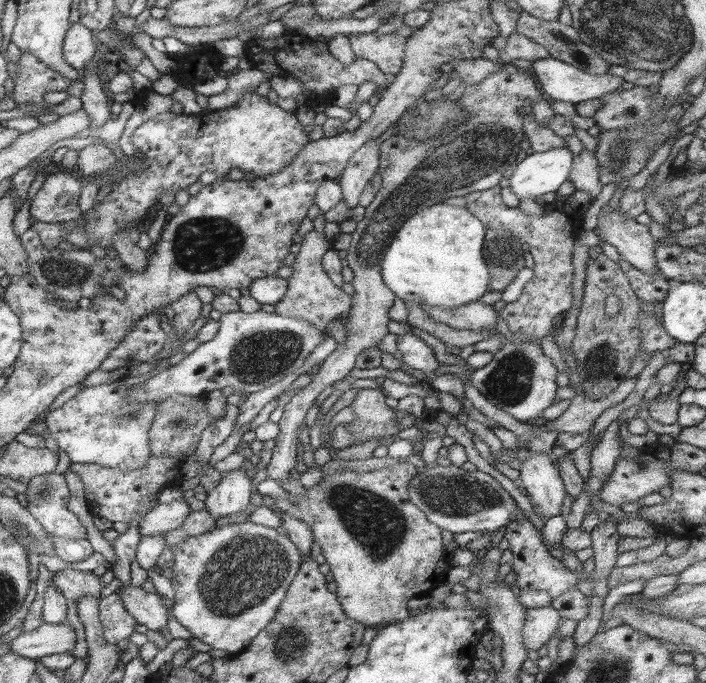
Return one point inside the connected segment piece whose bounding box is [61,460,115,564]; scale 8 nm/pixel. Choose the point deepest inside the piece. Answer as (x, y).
(76, 505)

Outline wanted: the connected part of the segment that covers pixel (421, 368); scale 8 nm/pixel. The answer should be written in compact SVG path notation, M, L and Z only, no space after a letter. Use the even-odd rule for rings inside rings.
M403 334L399 336L397 346L397 350L401 352L401 364L407 364L411 370L421 372L425 382L431 382L435 378L435 372L441 368L441 364L437 364L435 354L423 340L419 340L415 334Z

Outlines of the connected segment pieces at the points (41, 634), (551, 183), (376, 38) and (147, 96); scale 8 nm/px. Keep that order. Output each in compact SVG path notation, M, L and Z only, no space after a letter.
M41 624L35 630L23 632L15 640L11 640L9 650L17 656L39 660L49 654L63 654L67 650L73 650L73 644L73 628L61 624Z
M553 148L541 154L531 154L509 178L509 188L517 200L535 200L547 192L557 192L567 180L573 166L573 156L565 148Z
M349 34L345 36L357 58L365 58L377 64L385 74L397 76L403 68L403 54L407 38L395 34Z
M145 90L145 92L135 92L133 100L133 112L129 116L129 120L125 122L125 128L123 128L123 134L121 138L117 140L117 146L119 150L123 152L123 156L135 156L137 154L137 148L133 148L133 142L131 142L131 136L133 132L145 124L147 120L151 120L153 116L157 114L163 114L163 112L169 112L171 106L175 106L173 98L171 96L161 96L161 94L155 94L153 90Z

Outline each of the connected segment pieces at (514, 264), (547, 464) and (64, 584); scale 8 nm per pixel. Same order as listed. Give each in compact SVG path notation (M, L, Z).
M505 230L485 232L481 256L489 276L489 282L485 288L487 292L501 294L515 280L519 270L525 268L523 252L525 252L525 246L519 240L511 238L509 232Z
M533 452L519 468L517 482L529 498L533 514L543 526L549 518L563 514L563 498L567 492L559 470L555 470L549 456Z
M61 570L51 574L51 582L55 584L57 592L61 592L67 600L81 600L81 598L99 598L103 584L93 572L85 570Z

